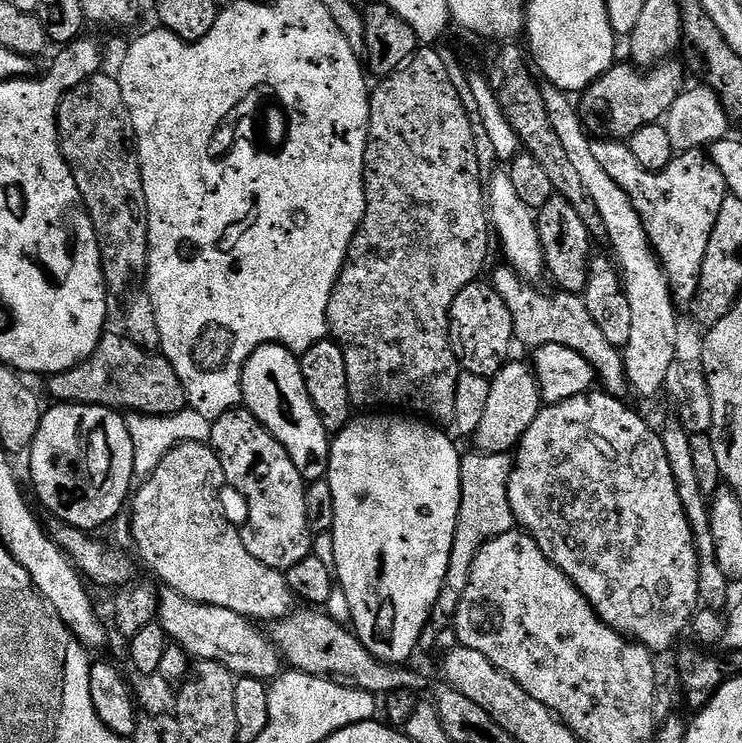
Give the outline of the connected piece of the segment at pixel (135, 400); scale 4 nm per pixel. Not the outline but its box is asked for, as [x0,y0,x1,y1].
[46,334,188,416]

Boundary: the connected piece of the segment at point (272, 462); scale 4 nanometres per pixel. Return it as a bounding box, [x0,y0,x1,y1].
[210,406,314,570]

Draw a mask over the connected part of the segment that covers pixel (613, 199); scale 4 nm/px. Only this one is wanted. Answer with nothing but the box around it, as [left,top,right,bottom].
[543,86,680,396]

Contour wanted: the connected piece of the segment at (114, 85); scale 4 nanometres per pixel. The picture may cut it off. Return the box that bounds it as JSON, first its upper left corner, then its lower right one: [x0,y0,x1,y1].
[56,74,148,289]

